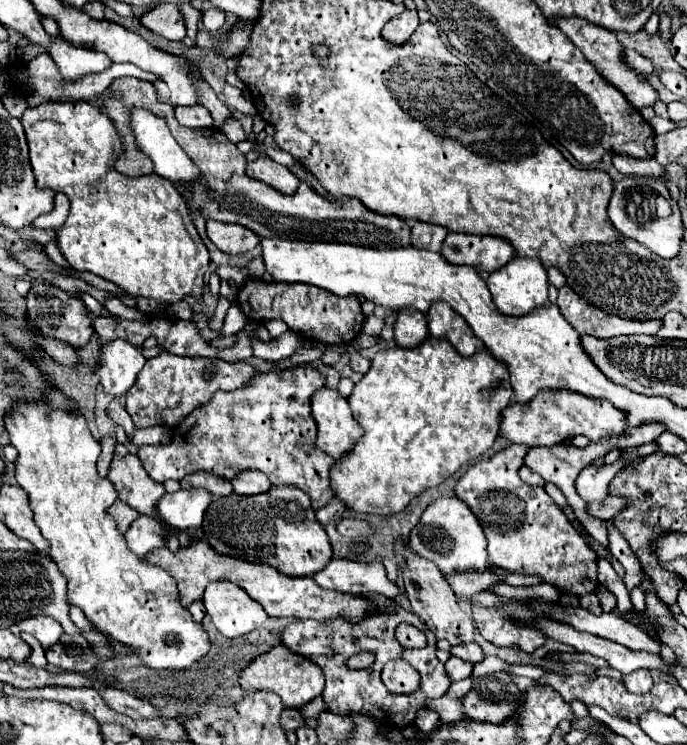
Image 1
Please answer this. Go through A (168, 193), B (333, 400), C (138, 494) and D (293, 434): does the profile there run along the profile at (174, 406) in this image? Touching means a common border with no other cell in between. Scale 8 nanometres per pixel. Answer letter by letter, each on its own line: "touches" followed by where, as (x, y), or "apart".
A: apart
B: apart
C: apart
D: touches (214, 395)

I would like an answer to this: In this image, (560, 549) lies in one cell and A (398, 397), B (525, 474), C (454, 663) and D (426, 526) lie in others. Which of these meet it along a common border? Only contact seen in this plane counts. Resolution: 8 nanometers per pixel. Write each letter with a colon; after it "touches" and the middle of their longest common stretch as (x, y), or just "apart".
A: touches (473, 462)
B: touches (523, 480)
C: apart
D: touches (479, 524)

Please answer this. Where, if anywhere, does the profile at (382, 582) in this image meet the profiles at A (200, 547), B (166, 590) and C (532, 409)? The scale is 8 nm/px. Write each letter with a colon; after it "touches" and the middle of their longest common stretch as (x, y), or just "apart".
A: touches (332, 589)
B: apart
C: apart

